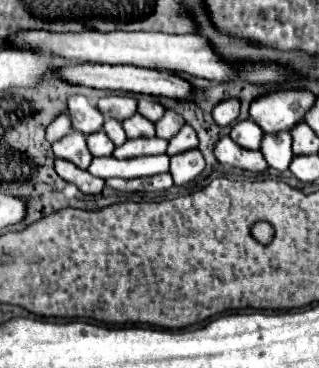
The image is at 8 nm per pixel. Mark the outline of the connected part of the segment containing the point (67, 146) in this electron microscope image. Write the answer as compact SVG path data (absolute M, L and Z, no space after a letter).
M76 130L70 132L62 140L54 142L52 150L54 150L56 158L66 158L68 162L74 162L82 170L86 170L90 166L92 154L86 146L86 136L82 132L76 132Z

